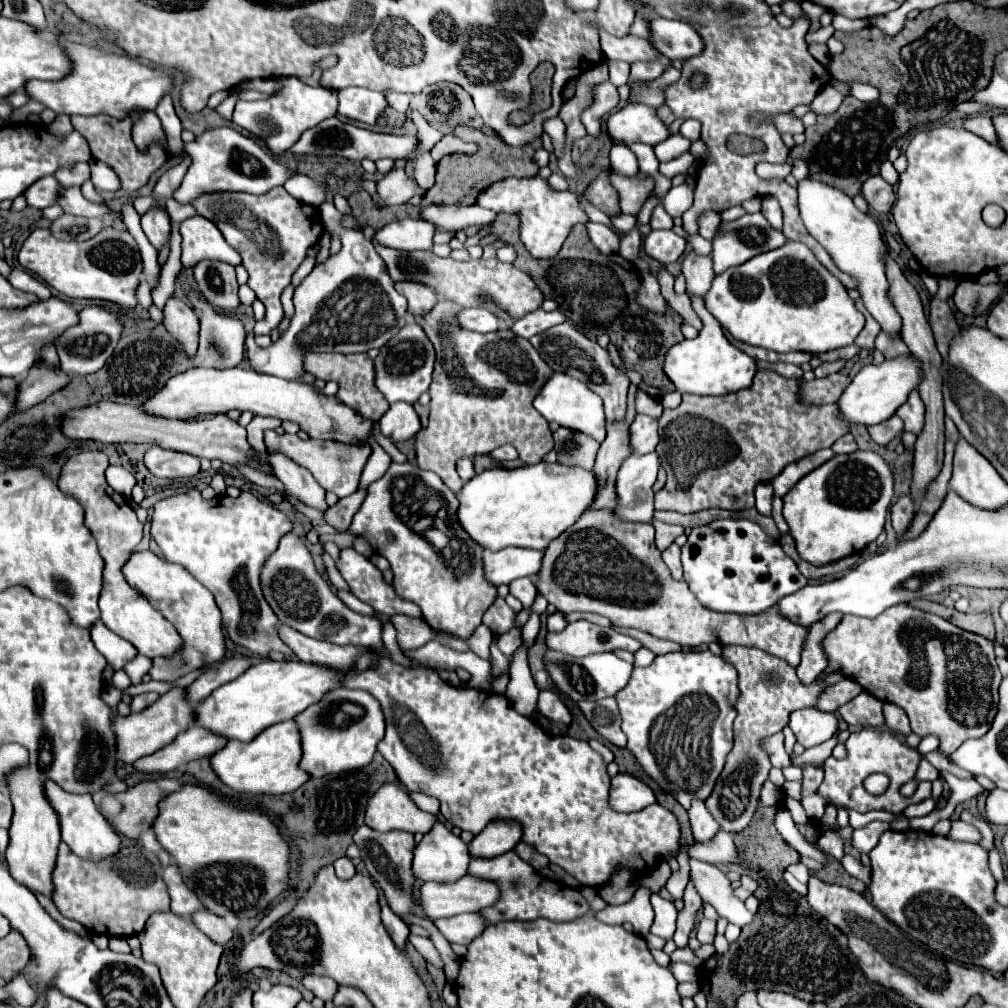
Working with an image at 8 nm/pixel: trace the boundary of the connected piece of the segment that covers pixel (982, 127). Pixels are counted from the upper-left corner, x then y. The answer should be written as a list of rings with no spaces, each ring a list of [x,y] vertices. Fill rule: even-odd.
[[[986,113],[968,117],[968,119],[962,123],[962,127],[964,127],[966,131],[970,131],[970,133],[976,133],[978,137],[984,137],[984,139],[990,141],[990,143],[996,143],[994,125],[992,125],[992,121],[990,121],[990,117],[988,117]]]

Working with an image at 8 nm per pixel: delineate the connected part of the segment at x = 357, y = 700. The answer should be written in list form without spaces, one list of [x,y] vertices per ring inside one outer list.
[[[336,687],[328,691],[320,703],[312,703],[312,707],[306,707],[296,715],[294,721],[302,739],[300,769],[310,777],[340,775],[368,765],[376,753],[378,741],[384,737],[384,715],[380,703],[376,703],[370,693],[358,689]]]

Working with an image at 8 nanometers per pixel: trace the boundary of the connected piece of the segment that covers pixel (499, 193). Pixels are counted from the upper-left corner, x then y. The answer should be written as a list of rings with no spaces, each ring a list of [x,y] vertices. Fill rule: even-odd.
[[[542,177],[508,178],[495,182],[484,193],[478,195],[478,205],[484,209],[492,209],[496,213],[518,213],[520,215],[520,241],[528,249],[528,253],[536,259],[552,259],[568,233],[576,223],[588,223],[588,215],[580,207],[576,195],[572,191],[556,191]]]

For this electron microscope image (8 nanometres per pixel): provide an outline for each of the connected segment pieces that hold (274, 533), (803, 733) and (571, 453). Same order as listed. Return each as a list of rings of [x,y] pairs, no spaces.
[[[192,489],[158,501],[150,523],[152,539],[158,543],[164,559],[180,563],[214,595],[222,613],[222,627],[236,645],[260,657],[268,657],[270,651],[294,657],[276,635],[278,617],[266,603],[258,579],[266,557],[276,551],[278,541],[292,529],[290,519],[282,511],[260,501],[248,491],[244,491],[238,499],[218,495],[212,501],[204,501],[200,491]]]
[[[798,709],[790,715],[790,729],[800,745],[806,749],[828,741],[838,731],[834,713],[822,713],[818,709]]]
[[[560,427],[554,433],[554,441],[556,441],[554,451],[558,453],[560,465],[582,467],[586,471],[592,469],[594,459],[596,459],[596,451],[600,447],[600,443],[596,443],[592,437],[578,433],[578,431],[572,431],[572,429]]]

